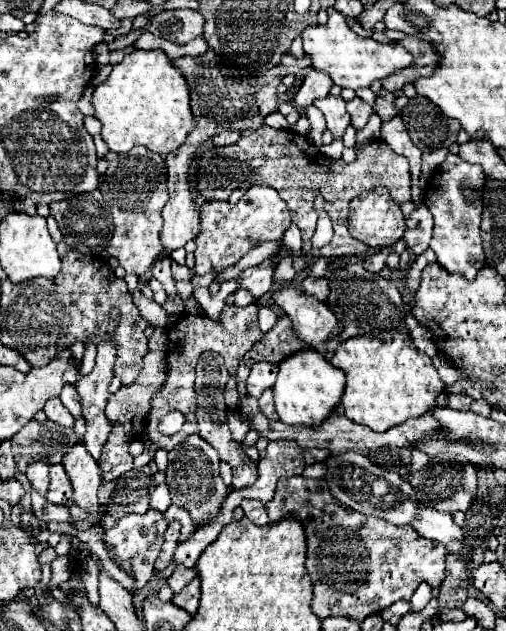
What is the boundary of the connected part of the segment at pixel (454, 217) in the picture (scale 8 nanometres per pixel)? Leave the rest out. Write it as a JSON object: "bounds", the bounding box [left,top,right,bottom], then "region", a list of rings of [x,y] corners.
{"bounds":[425,153,487,279],"region":[[[449,153],[433,173],[425,191],[425,205],[435,221],[429,247],[435,251],[441,267],[445,267],[449,273],[461,273],[465,279],[475,279],[477,271],[485,265],[479,231],[485,181],[487,175],[479,165],[471,165],[461,157]]]}

